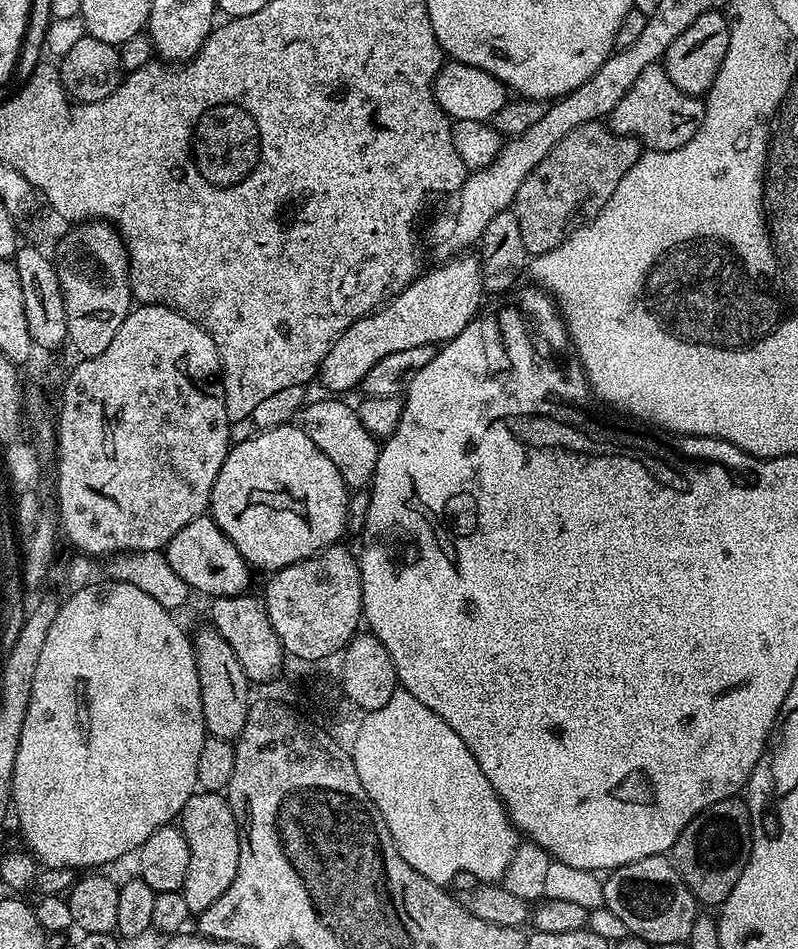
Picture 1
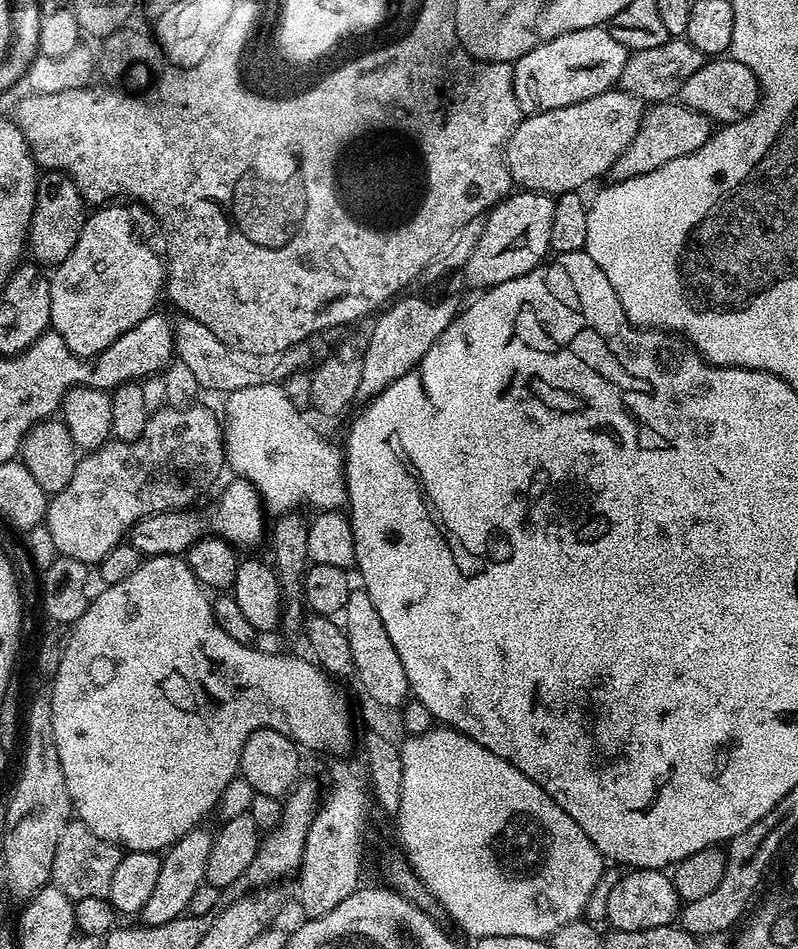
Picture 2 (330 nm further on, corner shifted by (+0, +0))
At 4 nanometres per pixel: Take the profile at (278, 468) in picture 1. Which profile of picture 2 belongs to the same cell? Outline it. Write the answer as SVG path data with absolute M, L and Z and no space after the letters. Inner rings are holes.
M232 478L232 481L220 492L220 497L205 512L196 510L177 510L175 512L159 512L157 516L147 516L132 527L130 543L140 551L141 557L180 556L187 553L199 540L211 534L220 537L227 544L237 549L252 548L260 539L265 539L266 509L260 499L260 493L248 480Z

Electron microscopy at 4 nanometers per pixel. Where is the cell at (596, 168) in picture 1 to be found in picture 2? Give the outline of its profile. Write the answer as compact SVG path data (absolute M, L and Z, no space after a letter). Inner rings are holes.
M683 102L653 104L645 111L644 121L634 142L612 167L611 179L616 182L629 180L658 170L666 166L666 162L674 162L674 158L686 158L686 154L694 154L694 150L702 150L702 146L706 146L713 131L713 121L709 120L706 114L686 107Z

